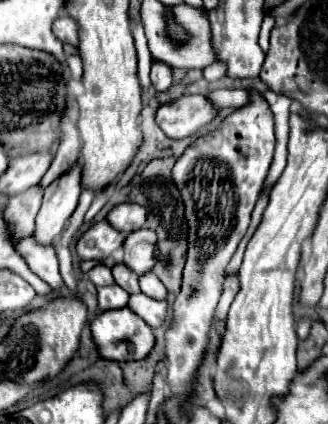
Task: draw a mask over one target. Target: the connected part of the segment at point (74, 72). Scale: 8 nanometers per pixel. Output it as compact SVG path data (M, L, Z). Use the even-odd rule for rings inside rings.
M71 55L67 58L66 63L72 78L81 80L83 74L83 64L81 58L78 55Z

